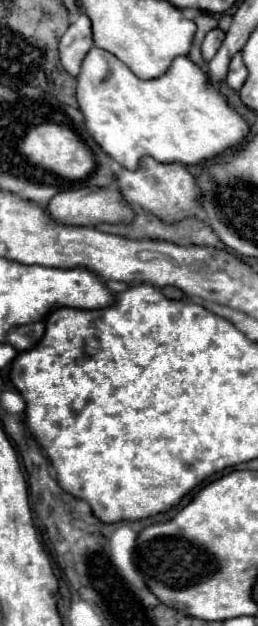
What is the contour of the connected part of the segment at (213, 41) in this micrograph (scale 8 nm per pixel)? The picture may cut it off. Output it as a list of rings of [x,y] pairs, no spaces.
[[[213,29],[213,31],[207,33],[207,37],[205,37],[203,45],[201,45],[201,53],[203,53],[203,59],[205,59],[205,61],[211,61],[211,59],[213,59],[213,55],[215,55],[217,49],[221,47],[223,39],[225,39],[225,33],[223,33],[221,29]]]

